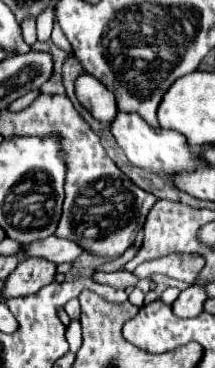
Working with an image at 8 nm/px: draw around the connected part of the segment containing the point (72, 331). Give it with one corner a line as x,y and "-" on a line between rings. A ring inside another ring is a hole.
73,320
67,328
67,342
71,346
71,352
77,352
81,348
81,322

